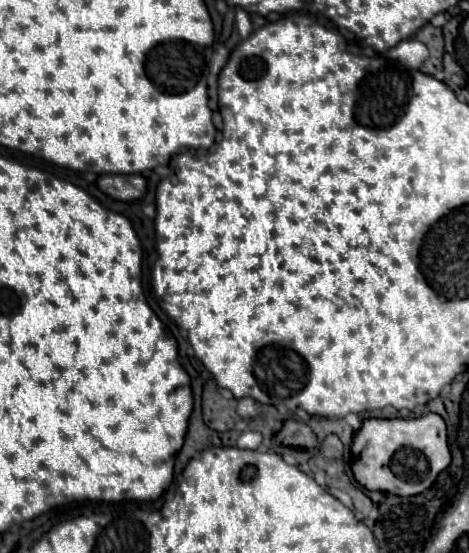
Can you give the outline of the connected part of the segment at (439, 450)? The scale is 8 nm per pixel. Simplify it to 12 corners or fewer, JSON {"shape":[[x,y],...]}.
{"shape":[[439,414],[367,418],[351,470],[415,496],[451,464]]}

